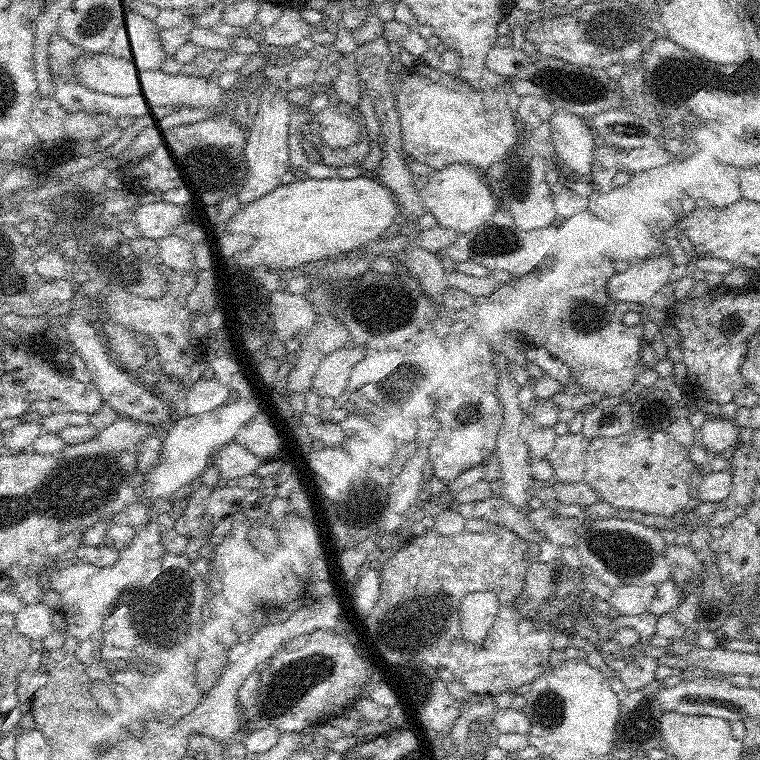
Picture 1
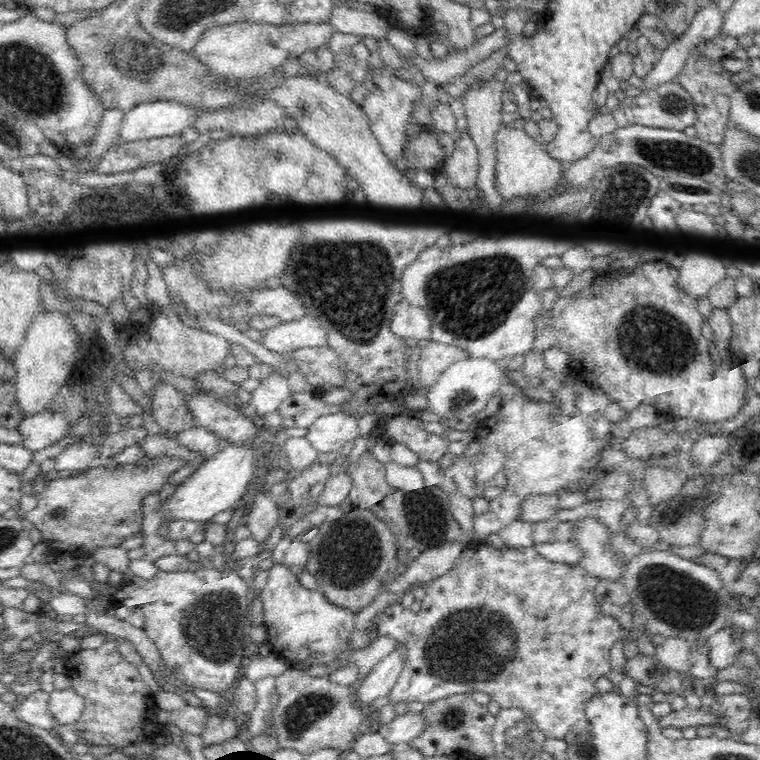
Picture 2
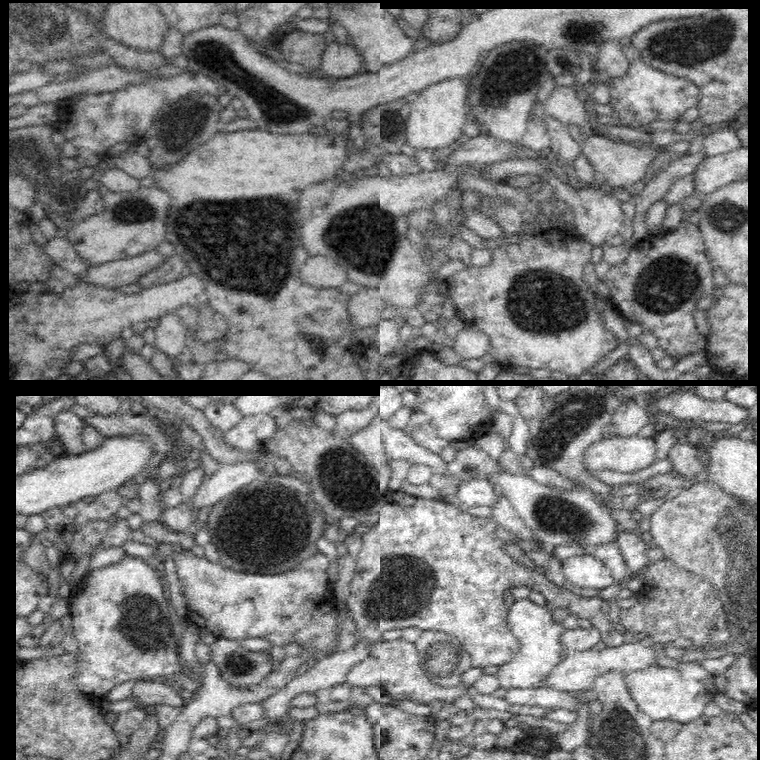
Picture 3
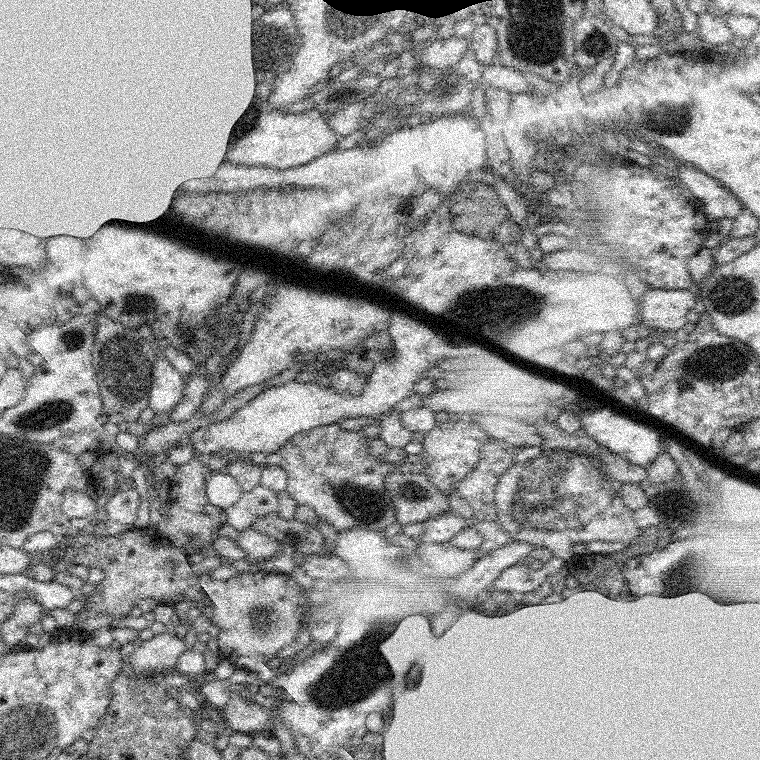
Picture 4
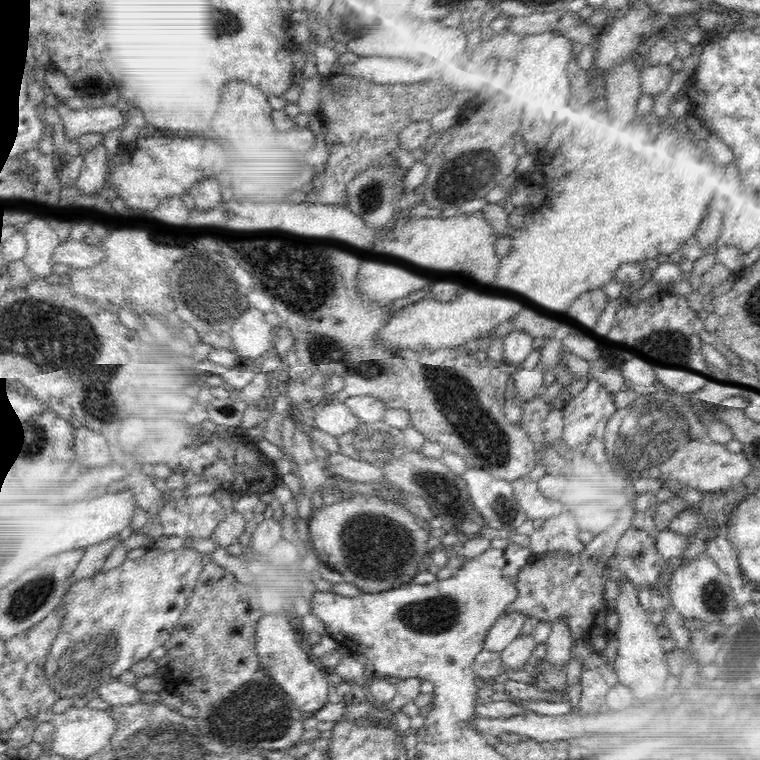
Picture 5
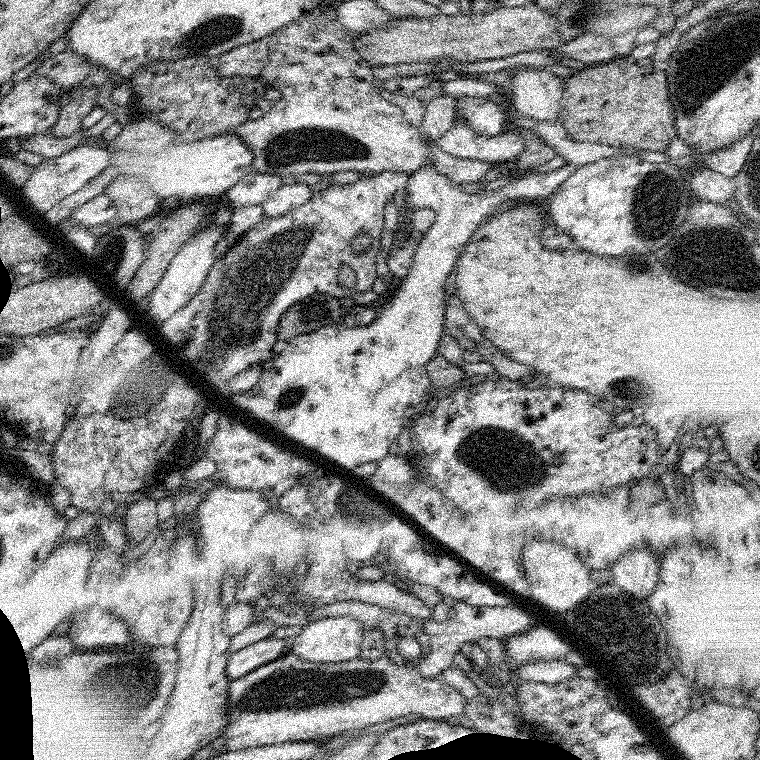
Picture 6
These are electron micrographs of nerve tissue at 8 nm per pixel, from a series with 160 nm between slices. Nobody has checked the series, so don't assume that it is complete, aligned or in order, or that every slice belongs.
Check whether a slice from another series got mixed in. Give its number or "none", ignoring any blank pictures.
6

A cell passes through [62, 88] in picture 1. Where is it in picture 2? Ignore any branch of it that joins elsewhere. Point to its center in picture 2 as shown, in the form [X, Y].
[153, 120]

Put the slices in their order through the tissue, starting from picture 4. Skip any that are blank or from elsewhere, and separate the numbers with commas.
4, 5, 3, 2, 1

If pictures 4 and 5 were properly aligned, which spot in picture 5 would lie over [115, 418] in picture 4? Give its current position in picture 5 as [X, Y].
[197, 338]

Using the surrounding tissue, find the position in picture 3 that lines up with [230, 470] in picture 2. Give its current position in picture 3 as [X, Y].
[145, 434]

